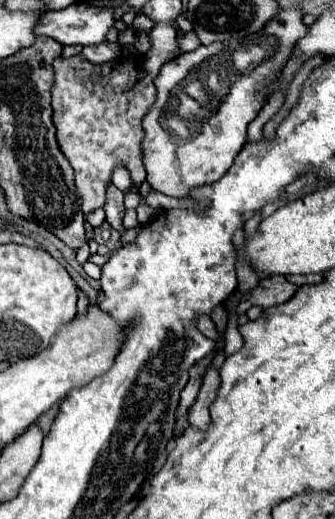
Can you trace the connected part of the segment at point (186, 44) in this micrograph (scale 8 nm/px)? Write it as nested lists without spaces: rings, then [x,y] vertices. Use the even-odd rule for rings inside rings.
[[[187,32],[187,34],[183,34],[183,36],[179,38],[179,48],[181,48],[181,52],[193,50],[193,48],[197,48],[199,44],[201,44],[201,42],[199,42],[199,38],[197,38],[195,32]]]

